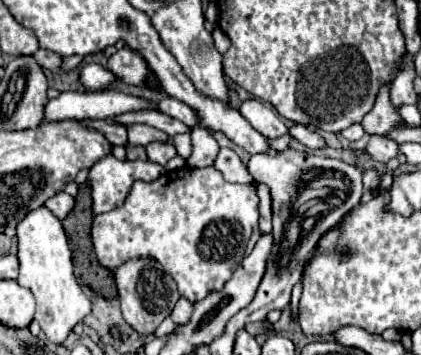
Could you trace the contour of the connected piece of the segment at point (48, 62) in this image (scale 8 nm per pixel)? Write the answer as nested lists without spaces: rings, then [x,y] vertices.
[[[38,49],[38,51],[34,53],[34,57],[36,57],[36,61],[38,61],[44,69],[50,69],[50,71],[54,71],[54,73],[66,73],[66,71],[62,69],[62,57],[60,57],[58,53],[52,53],[52,51],[46,51],[46,49]]]

